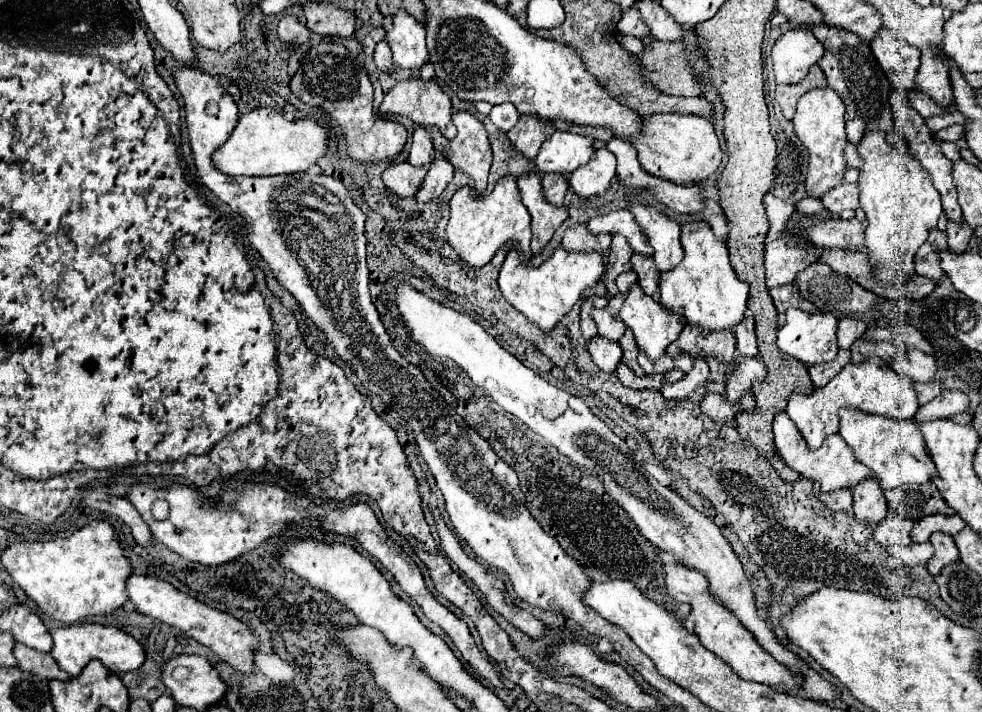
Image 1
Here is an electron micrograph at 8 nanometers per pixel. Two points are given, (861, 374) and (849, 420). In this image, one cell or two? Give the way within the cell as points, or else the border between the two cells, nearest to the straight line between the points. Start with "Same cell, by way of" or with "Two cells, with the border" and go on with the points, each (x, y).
Two cells, with the border (839, 434), (839, 412), (845, 408), (863, 411), (872, 415), (881, 415), (882, 417), (891, 417), (892, 419), (913, 420)

